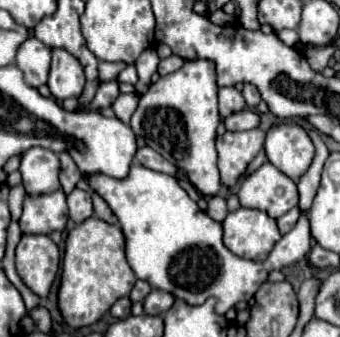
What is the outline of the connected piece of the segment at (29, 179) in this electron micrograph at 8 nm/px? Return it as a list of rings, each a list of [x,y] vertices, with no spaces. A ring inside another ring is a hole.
[[[31,147],[21,155],[19,173],[29,195],[57,191],[59,185],[59,157],[43,147]]]

